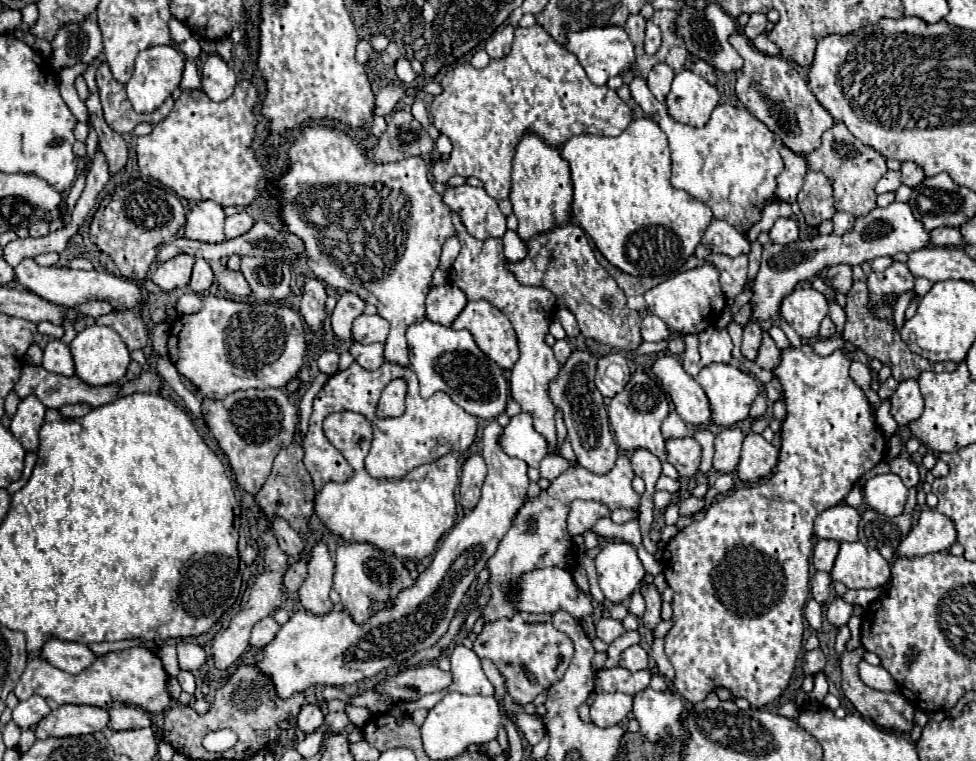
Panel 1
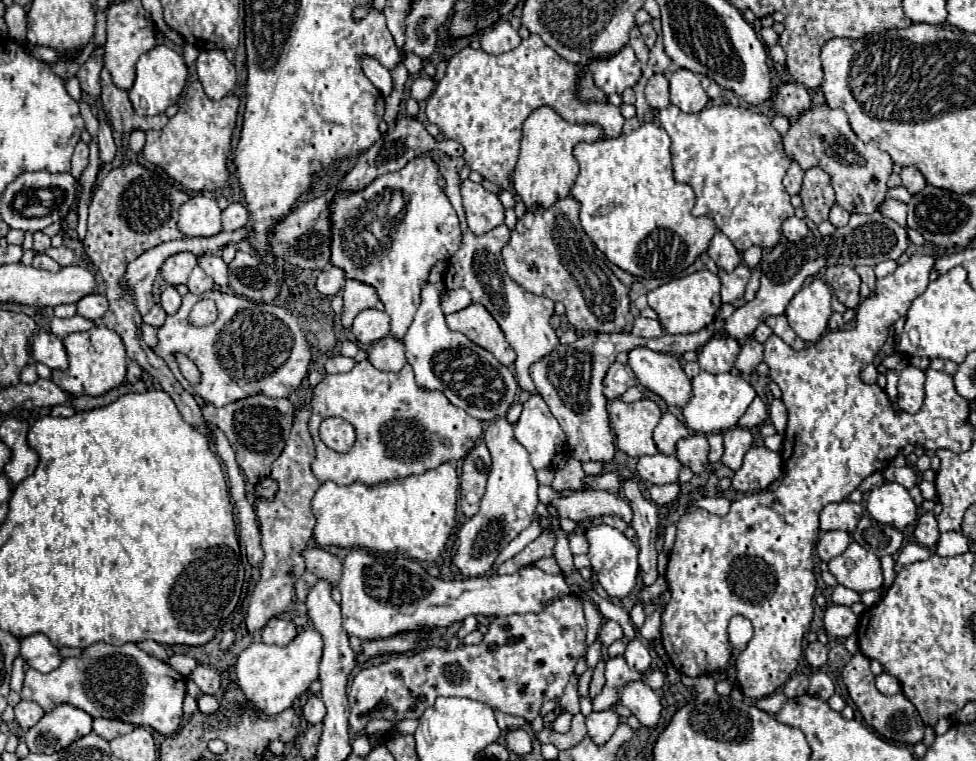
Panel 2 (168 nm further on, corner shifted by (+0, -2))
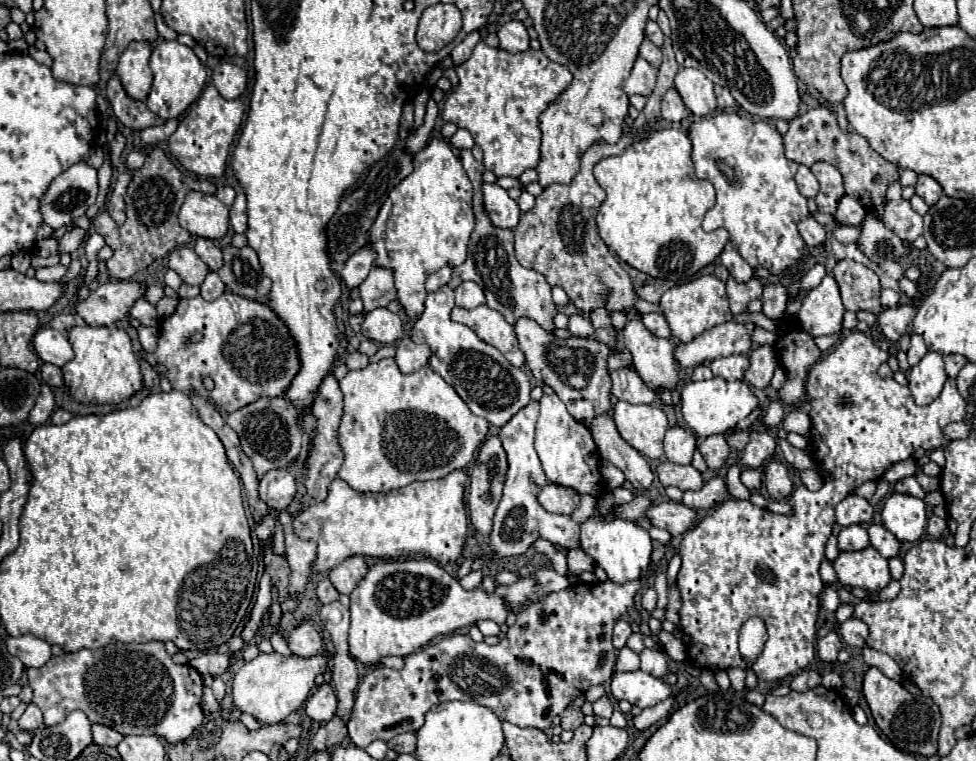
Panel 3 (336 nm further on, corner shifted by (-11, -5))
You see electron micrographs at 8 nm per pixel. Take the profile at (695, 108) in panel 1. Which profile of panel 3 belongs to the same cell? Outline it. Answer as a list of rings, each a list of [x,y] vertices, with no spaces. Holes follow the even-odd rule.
[[[681,68],[675,76],[675,90],[679,90],[685,106],[693,116],[707,116],[717,110],[713,82],[695,68]]]

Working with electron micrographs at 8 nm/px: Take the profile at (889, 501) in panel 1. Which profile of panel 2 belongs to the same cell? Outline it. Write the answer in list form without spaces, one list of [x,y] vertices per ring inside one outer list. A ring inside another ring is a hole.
[[[884,483],[882,487],[872,489],[866,507],[872,519],[892,525],[900,531],[916,519],[916,505],[908,491],[898,483]]]

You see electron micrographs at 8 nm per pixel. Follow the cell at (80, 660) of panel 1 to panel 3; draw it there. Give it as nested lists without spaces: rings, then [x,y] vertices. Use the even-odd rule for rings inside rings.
[[[23,634],[23,636],[9,636],[7,638],[7,650],[17,656],[27,668],[41,668],[45,666],[53,654],[51,654],[51,644],[41,640],[41,638],[35,638],[33,634]]]

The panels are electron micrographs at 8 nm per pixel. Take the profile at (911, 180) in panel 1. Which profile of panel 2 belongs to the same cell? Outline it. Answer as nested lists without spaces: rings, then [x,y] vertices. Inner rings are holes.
[[[904,167],[902,169],[902,185],[912,193],[920,193],[924,187],[926,187],[926,179],[922,177],[922,173],[916,169],[916,167]]]

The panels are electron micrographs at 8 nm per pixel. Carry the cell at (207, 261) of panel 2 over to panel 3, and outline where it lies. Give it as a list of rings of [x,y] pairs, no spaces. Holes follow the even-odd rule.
[[[197,238],[197,242],[195,242],[195,252],[199,254],[199,258],[201,258],[211,270],[221,270],[221,268],[223,268],[223,252],[221,252],[221,248],[217,248],[211,240],[207,240],[207,238]]]

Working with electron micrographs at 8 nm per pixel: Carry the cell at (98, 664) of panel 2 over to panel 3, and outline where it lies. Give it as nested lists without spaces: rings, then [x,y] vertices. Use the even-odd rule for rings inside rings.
[[[113,642],[99,650],[79,650],[73,654],[65,654],[61,658],[51,658],[41,668],[27,668],[29,686],[33,690],[33,704],[37,704],[43,712],[45,726],[55,726],[63,722],[63,718],[71,710],[83,710],[91,722],[111,726],[123,736],[129,734],[155,734],[165,738],[169,744],[177,744],[187,740],[195,728],[203,722],[201,710],[201,690],[203,678],[189,664],[179,666],[165,652],[163,642],[145,642],[145,644],[123,644]]]

